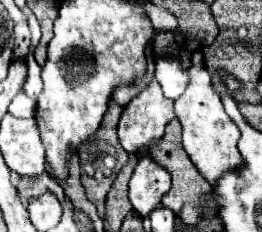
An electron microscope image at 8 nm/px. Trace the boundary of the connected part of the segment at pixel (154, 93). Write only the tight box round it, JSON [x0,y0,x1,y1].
[118,80,174,154]

